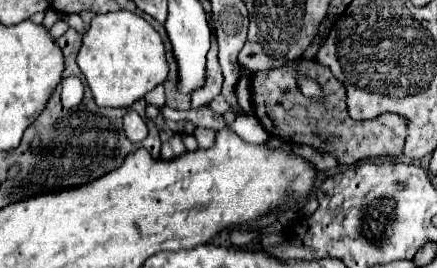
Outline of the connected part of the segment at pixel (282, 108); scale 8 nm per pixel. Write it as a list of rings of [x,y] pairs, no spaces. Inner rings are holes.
[[[300,58],[278,68],[256,72],[250,76],[250,88],[254,114],[272,136],[290,144],[306,144],[312,148],[320,146],[320,150],[336,156],[340,164],[356,164],[358,160],[378,156],[402,156],[408,136],[408,120],[398,114],[382,114],[374,120],[352,120],[348,116],[342,82],[326,66],[314,60]],[[298,76],[316,80],[322,88],[322,98],[306,98],[298,88]]]

